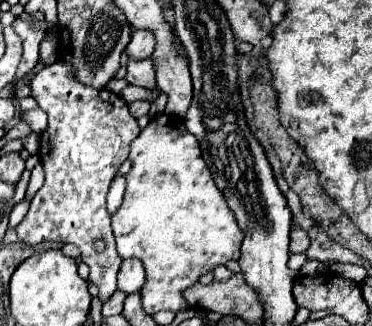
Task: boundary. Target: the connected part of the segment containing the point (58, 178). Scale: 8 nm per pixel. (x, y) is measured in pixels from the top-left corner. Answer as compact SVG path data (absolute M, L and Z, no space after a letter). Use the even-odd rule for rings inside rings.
M62 61L44 67L30 87L32 97L48 113L48 127L40 135L38 151L46 181L34 195L26 217L16 227L18 239L30 245L42 241L74 243L82 251L82 261L90 267L90 279L100 289L98 299L106 303L116 291L116 275L122 263L106 211L106 191L126 161L130 143L140 133L138 121L128 113L128 105L120 95L78 83L72 77L72 67ZM98 239L106 243L104 251L94 247Z

